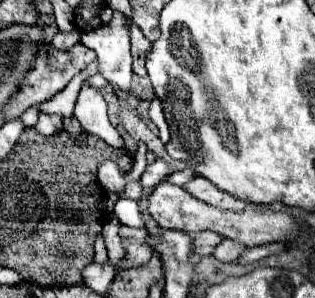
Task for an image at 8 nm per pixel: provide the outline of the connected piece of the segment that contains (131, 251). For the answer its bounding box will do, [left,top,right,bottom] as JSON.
[118,238,152,270]

